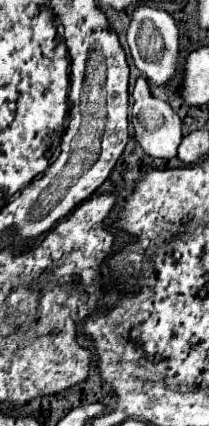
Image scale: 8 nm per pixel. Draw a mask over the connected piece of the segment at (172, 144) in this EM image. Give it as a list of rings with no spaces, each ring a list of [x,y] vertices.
[[[140,76],[136,80],[132,98],[134,98],[134,104],[132,104],[132,124],[134,124],[134,134],[136,134],[138,144],[144,148],[146,154],[150,154],[154,158],[164,158],[164,160],[176,158],[178,144],[182,140],[182,120],[180,120],[180,116],[166,102],[162,102],[162,100],[152,96],[144,76]]]

